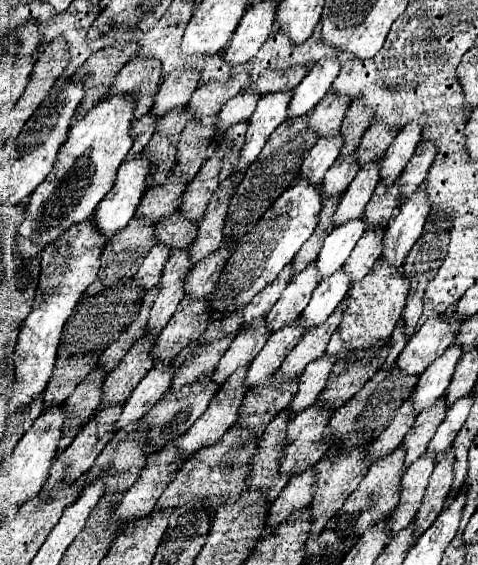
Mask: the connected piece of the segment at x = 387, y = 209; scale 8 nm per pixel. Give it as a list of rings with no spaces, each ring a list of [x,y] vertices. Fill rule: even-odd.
[[[399,180],[393,182],[393,186],[387,184],[379,184],[365,208],[363,214],[365,222],[369,226],[377,226],[377,224],[389,224],[389,220],[393,218],[395,210],[401,206],[401,198],[399,198]]]

